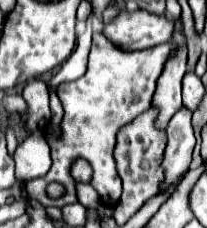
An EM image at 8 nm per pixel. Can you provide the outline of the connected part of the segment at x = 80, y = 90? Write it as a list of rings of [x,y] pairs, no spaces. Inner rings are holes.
[[[93,33],[93,45],[89,53],[87,73],[75,81],[61,83],[57,87],[57,95],[61,99],[65,117],[61,121],[61,137],[55,137],[51,127],[47,133],[47,143],[51,147],[53,165],[45,177],[33,179],[27,183],[27,195],[33,199],[41,199],[45,207],[63,207],[75,201],[75,185],[69,183],[69,161],[83,157],[93,163],[93,189],[99,193],[99,199],[107,207],[115,207],[121,197],[121,179],[117,175],[117,165],[113,159],[115,135],[117,131],[133,117],[137,117],[145,107],[151,105],[151,97],[155,93],[155,83],[161,75],[161,67],[165,59],[169,59],[169,43],[157,45],[145,51],[121,51],[113,43],[109,43],[101,33]],[[49,183],[61,183],[65,187],[65,195],[59,199],[51,199],[47,195]]]

